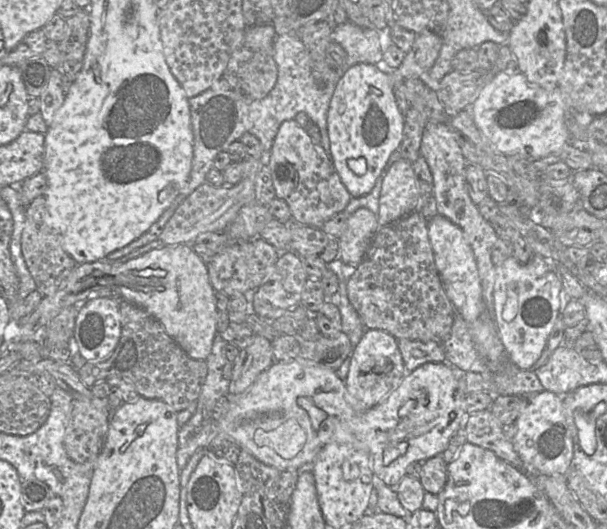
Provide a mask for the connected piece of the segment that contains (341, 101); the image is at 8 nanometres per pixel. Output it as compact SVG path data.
M423 30L416 34L411 49L398 69L357 63L350 66L337 82L329 104L327 131L331 161L352 198L362 197L373 189L390 155L403 140L405 117L395 99L395 83L428 73L439 56L441 46L441 34Z

